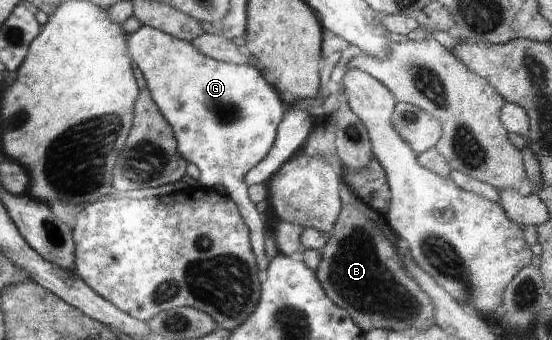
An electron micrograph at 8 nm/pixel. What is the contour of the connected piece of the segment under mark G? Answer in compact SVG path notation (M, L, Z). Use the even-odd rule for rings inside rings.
M141 25L128 36L129 54L133 54L133 62L142 72L148 89L153 94L153 100L161 110L165 110L164 117L176 133L180 153L189 162L199 168L200 186L214 188L217 184L224 186L225 192L240 206L244 221L251 231L252 249L260 263L261 278L265 278L269 260L265 255L265 233L267 217L259 212L257 206L249 198L250 188L243 177L254 166L257 166L273 146L278 124L281 122L289 103L268 77L253 65L238 65L218 61L203 54L192 42L175 38L165 31L149 25Z

